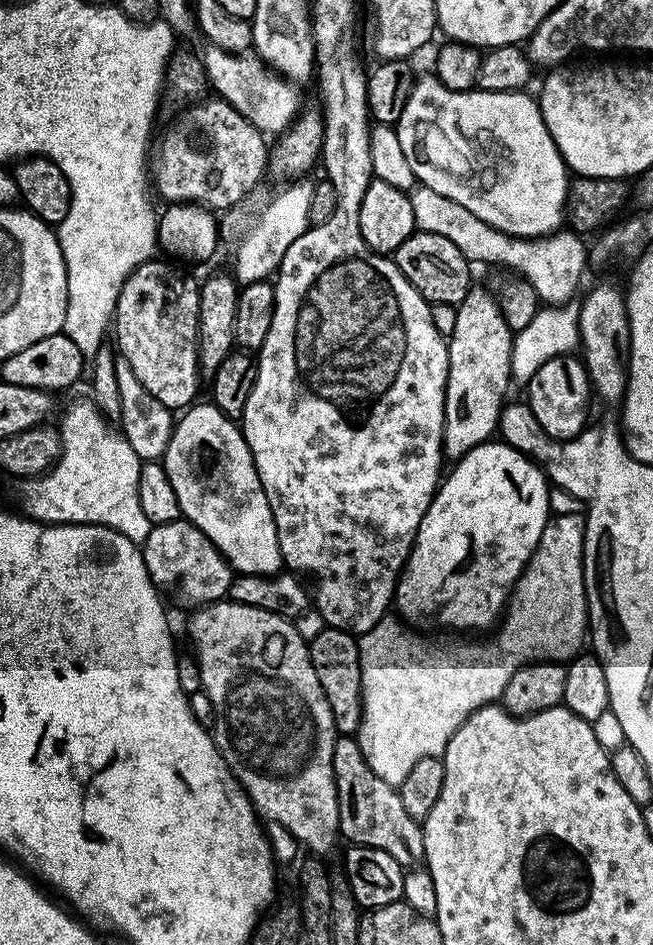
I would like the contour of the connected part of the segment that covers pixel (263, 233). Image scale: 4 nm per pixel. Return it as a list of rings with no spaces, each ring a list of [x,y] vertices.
[[[296,180],[276,193],[258,212],[252,215],[249,201],[242,201],[229,208],[219,217],[219,233],[223,239],[240,240],[236,248],[234,275],[239,285],[253,284],[269,279],[278,269],[286,250],[309,228],[310,197],[313,183]]]

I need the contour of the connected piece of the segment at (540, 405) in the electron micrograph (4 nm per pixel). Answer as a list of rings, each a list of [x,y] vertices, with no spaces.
[[[569,354],[551,358],[548,362],[539,366],[537,372],[526,383],[528,396],[526,403],[538,418],[538,426],[547,436],[553,436],[555,440],[572,440],[584,431],[589,423],[588,417],[588,392],[590,396],[590,385],[588,382],[588,371],[584,368],[583,359]]]

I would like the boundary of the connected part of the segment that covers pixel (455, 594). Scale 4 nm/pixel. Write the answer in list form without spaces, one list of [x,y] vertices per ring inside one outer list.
[[[496,438],[474,446],[474,450],[455,461],[451,467],[452,473],[443,477],[436,497],[430,502],[418,526],[408,561],[404,563],[400,581],[396,583],[394,608],[417,629],[457,628],[460,631],[457,633],[472,634],[475,628],[491,629],[501,619],[510,589],[524,573],[538,538],[542,538],[542,530],[548,525],[550,481],[532,457],[522,455],[517,448]]]

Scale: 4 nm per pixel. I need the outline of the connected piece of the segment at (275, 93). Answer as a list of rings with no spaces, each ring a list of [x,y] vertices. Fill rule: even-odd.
[[[208,44],[202,52],[204,72],[208,76],[211,91],[219,99],[238,111],[263,134],[279,134],[300,115],[300,92],[295,83],[285,80],[278,72],[272,71],[255,54],[229,54],[218,46]]]

